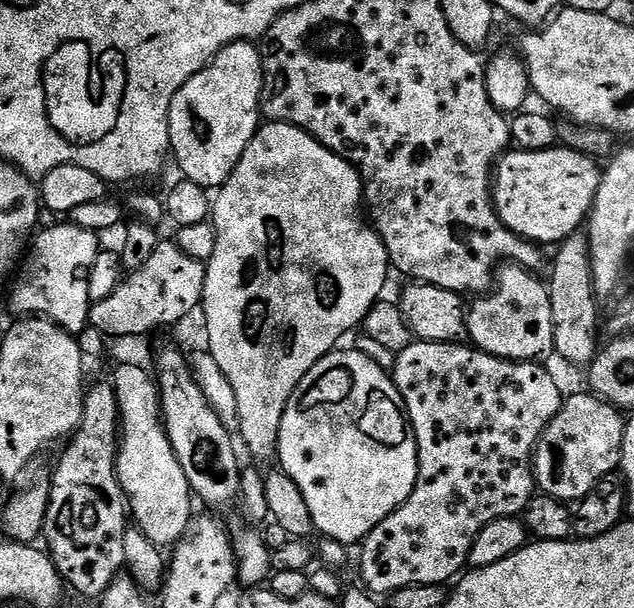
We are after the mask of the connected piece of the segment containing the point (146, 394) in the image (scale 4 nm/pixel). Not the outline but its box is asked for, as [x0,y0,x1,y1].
[115,366,195,548]

